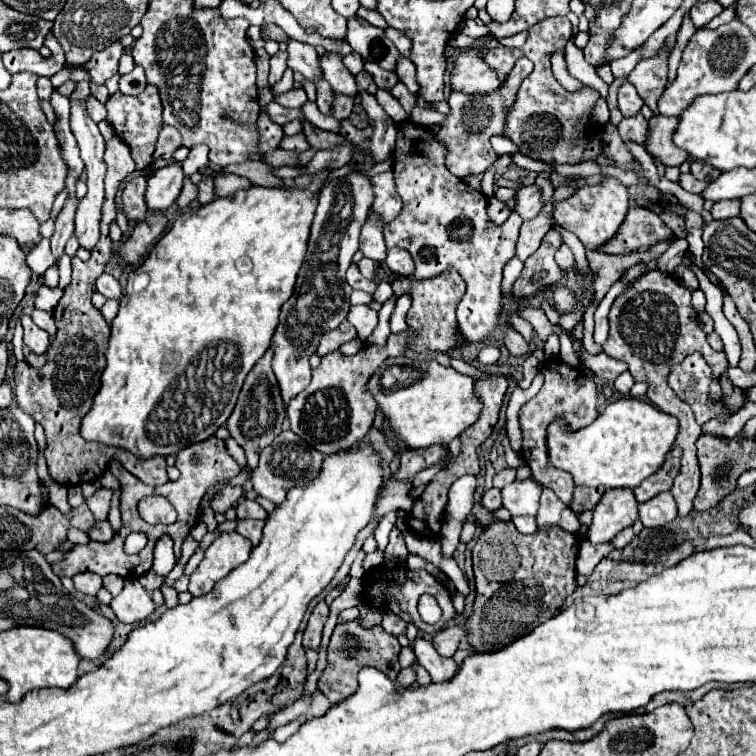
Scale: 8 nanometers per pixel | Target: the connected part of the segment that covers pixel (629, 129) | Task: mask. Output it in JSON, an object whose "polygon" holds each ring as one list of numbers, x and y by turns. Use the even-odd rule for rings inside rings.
{"polygon":[[636,113,634,117,624,117,618,125,618,133,622,139,630,139,636,143,644,143,648,135,648,121,642,113]]}

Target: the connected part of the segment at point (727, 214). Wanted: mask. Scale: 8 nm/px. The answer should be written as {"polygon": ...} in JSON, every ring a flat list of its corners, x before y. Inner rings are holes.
{"polygon":[[738,199,718,201,718,203,714,203,714,207,712,207,710,213,712,213,714,219,730,219,730,217,736,217,740,213,740,201]]}

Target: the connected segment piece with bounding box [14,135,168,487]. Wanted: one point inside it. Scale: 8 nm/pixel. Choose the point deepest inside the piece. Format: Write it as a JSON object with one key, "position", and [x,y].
{"position":[57,395]}

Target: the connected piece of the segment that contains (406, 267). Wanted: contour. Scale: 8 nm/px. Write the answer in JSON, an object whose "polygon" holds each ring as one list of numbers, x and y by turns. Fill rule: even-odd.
{"polygon":[[388,249,388,257,384,261,384,265,398,275,412,275,414,273,414,261,410,257,410,253,406,249]]}

